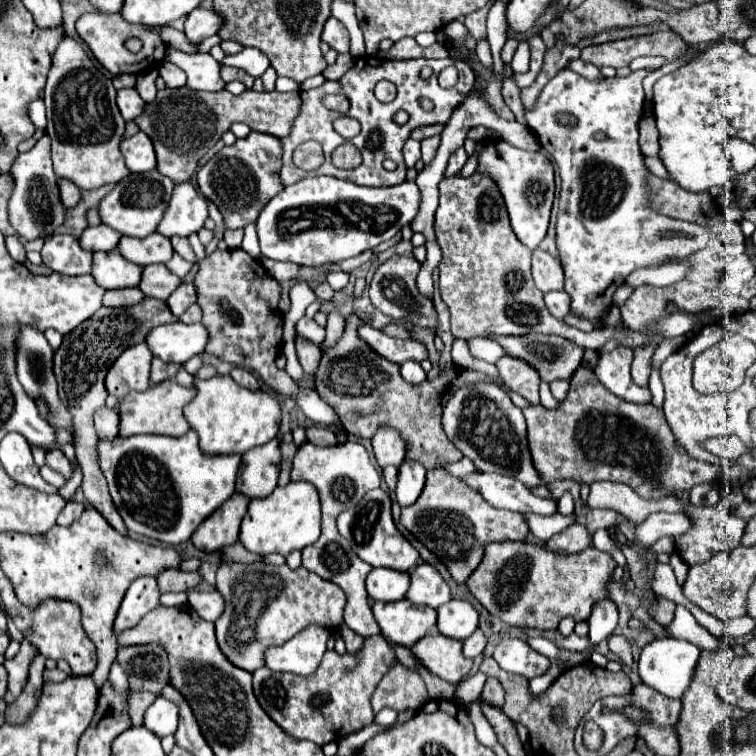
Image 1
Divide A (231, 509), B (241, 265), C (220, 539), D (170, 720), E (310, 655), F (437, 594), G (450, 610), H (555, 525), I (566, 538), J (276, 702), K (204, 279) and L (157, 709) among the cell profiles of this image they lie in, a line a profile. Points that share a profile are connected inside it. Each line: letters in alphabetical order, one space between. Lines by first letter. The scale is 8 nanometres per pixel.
A C
B K
D L
E
F
G
H
I
J

